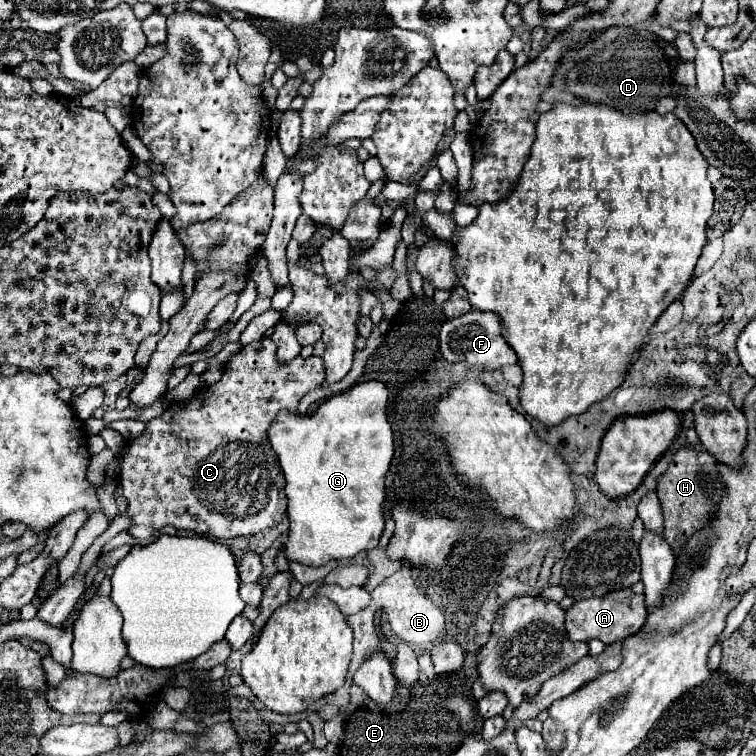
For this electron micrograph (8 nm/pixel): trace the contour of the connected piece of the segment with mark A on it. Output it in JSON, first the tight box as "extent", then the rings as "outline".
{"extent":[564,589,648,645],"outline":[[[620,589],[620,591],[606,593],[602,597],[590,597],[590,599],[576,601],[570,609],[566,609],[564,627],[566,627],[570,641],[600,639],[604,645],[612,645],[636,633],[644,625],[646,615],[648,611],[646,611],[644,595],[636,595],[630,589]]]}

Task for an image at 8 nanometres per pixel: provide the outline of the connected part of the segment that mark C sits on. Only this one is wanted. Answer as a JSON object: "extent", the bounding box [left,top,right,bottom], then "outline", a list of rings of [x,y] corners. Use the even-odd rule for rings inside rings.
{"extent":[118,337,324,539],"outline":[[[270,337],[262,339],[260,349],[258,345],[242,347],[230,359],[220,381],[202,385],[190,399],[174,403],[160,417],[148,421],[138,437],[128,441],[118,475],[122,495],[128,501],[126,513],[132,519],[128,533],[136,539],[150,539],[162,527],[174,525],[176,529],[194,531],[196,535],[232,539],[278,525],[286,515],[286,483],[278,457],[268,443],[266,429],[278,409],[296,409],[300,399],[324,381],[324,361],[318,355],[308,359],[298,355],[294,361],[282,363],[276,357],[276,345]]]}

